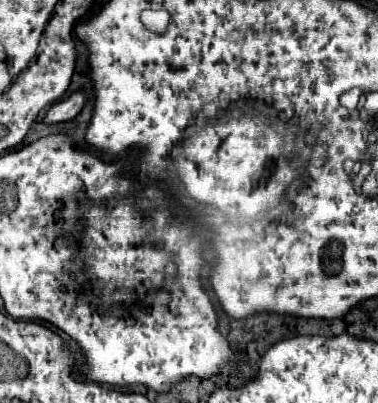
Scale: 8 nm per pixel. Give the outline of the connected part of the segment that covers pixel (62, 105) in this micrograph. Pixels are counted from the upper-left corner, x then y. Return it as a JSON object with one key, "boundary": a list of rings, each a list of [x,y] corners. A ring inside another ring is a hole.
{"boundary":[[[77,90],[73,92],[71,96],[59,100],[57,104],[53,104],[47,114],[45,114],[45,122],[47,124],[55,124],[55,122],[65,122],[65,120],[71,120],[75,118],[81,108],[85,106],[85,100],[87,100],[87,94],[83,90]]]}

